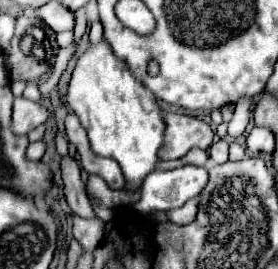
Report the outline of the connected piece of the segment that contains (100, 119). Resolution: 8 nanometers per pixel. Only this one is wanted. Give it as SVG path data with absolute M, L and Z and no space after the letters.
M106 40L90 44L78 58L68 88L68 106L86 128L94 154L114 158L124 172L126 190L138 190L144 178L156 170L164 118L154 94L142 82L134 80L128 64L114 54Z

